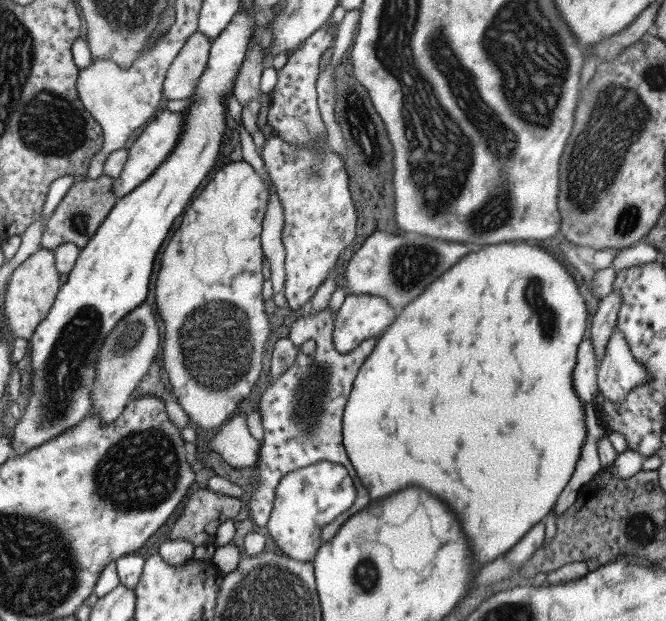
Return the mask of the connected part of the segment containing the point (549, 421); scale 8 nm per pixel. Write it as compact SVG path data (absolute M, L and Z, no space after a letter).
M518 242L494 244L482 248L480 252L466 254L454 268L448 268L448 272L436 278L418 298L408 303L402 313L394 318L394 322L381 334L374 350L368 355L354 379L343 415L343 445L352 467L364 487L368 489L370 500L385 500L390 494L410 484L428 488L436 496L446 500L464 522L463 530L469 538L474 559L472 563L476 567L484 566L498 556L502 558L536 523L553 510L558 497L574 475L577 462L580 461L588 435L587 414L586 403L578 397L574 389L574 368L578 344L584 340L586 330L588 308L574 276L554 254L540 246L528 246Z

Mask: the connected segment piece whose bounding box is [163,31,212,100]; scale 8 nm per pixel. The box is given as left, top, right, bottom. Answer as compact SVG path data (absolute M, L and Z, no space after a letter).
M196 31L181 48L164 79L166 100L184 100L196 92L196 84L206 70L212 40Z

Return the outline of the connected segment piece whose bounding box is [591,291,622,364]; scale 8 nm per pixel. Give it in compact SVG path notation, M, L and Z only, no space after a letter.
M611 291L600 300L596 314L593 316L591 337L598 364L604 358L610 333L612 333L612 329L614 329L617 322L620 300L622 300L620 293L618 291Z

